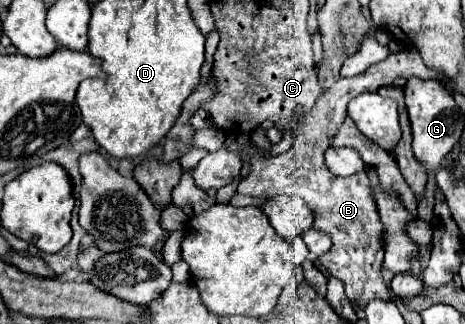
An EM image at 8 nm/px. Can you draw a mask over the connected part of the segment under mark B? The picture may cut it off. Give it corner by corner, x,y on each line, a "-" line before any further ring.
415,47
403,49
395,55
389,55
385,61
369,67
365,73
351,77
351,79
339,79
331,89
327,89
313,107
311,113
305,115
299,129
295,131
295,145
283,155
275,157
263,157
253,145
237,143
241,153
249,157
249,175
243,179
237,187
239,193
251,195
251,197
275,197
275,195
299,195
303,197
311,209
315,211
315,229
327,231
333,237
333,247
319,259
321,265
329,271
329,275
337,277
345,285
345,295
351,301
359,301
361,307
369,299
389,299
389,291
385,283
381,281
381,261
383,261
383,245
381,245
381,231
383,225
379,221
377,205
369,191
369,179
367,173
360,171
347,177
335,177
325,165
325,149
329,137
341,127
347,103
365,93
365,91
377,91
383,85
391,85
399,77
419,77
419,79
439,79
441,73
427,69
421,61

